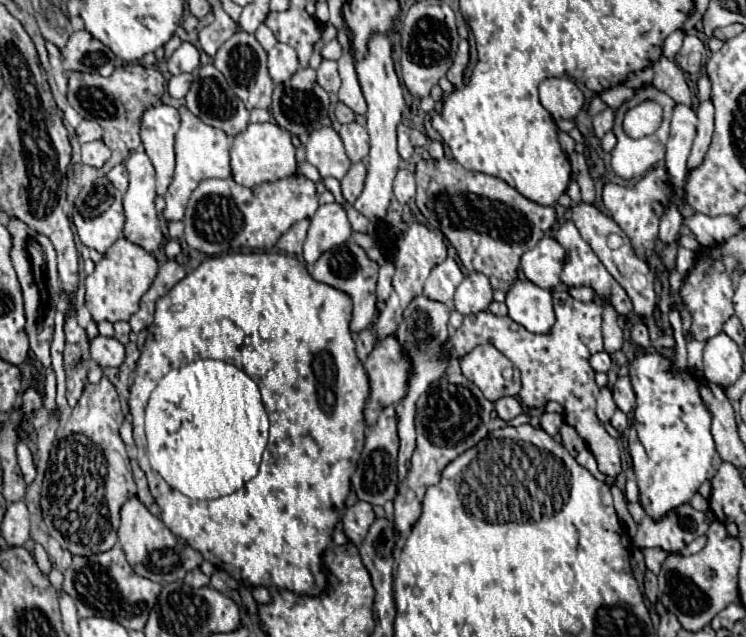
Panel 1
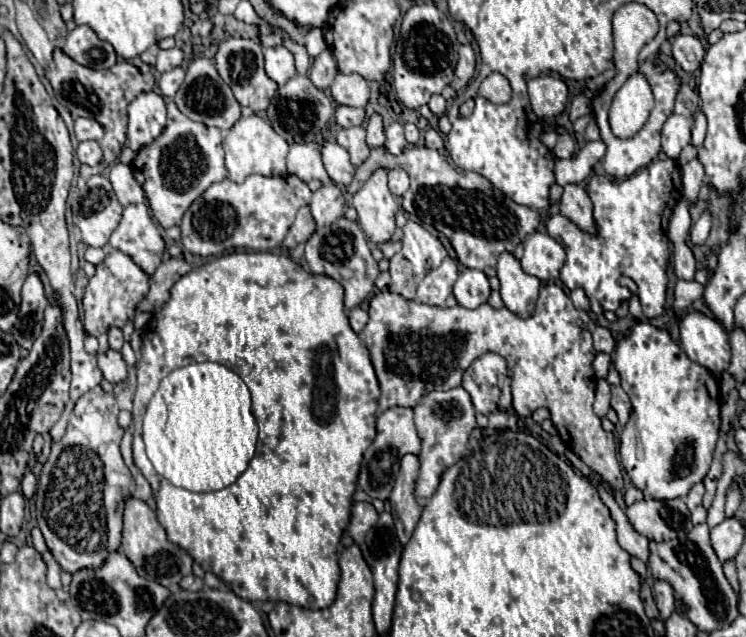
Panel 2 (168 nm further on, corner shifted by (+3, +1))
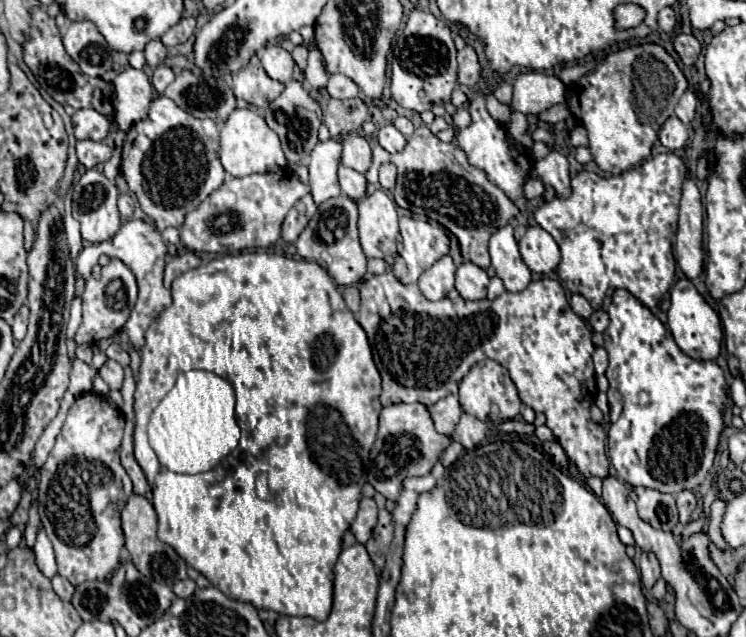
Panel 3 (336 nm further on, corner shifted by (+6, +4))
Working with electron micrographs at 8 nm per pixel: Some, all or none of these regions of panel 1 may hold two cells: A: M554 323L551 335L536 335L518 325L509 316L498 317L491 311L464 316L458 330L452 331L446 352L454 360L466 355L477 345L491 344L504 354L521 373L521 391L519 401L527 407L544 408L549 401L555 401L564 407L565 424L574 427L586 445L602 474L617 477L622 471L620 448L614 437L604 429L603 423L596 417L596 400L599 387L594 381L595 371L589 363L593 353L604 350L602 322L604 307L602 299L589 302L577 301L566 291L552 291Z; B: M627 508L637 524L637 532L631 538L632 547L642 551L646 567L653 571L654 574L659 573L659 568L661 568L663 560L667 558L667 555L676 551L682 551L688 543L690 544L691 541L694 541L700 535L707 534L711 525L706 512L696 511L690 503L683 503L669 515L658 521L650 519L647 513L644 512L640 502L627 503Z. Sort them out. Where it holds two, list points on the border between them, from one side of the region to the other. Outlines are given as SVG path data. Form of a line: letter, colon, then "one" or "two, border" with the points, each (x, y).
A: one
B: two, border (641, 550), (643, 548), (657, 547), (669, 553)

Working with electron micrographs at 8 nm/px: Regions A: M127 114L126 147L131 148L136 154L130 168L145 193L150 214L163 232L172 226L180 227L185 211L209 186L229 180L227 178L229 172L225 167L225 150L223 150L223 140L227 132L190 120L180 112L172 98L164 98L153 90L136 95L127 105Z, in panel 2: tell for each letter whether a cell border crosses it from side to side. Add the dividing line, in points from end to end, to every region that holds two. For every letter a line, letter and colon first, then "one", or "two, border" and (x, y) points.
A: two, border (165, 98), (166, 122), (162, 130), (151, 141), (142, 145), (135, 153)

